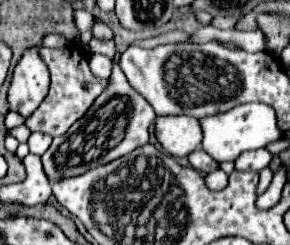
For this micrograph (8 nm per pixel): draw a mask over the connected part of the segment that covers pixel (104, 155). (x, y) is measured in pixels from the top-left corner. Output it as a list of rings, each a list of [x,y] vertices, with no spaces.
[[[92,38],[90,41],[92,53],[100,53],[109,57],[112,62],[112,75],[108,79],[106,91],[98,95],[98,99],[92,103],[92,107],[86,111],[82,119],[78,119],[64,135],[54,137],[50,149],[42,155],[44,171],[50,181],[60,177],[76,177],[86,173],[92,167],[104,165],[112,159],[124,157],[132,153],[136,147],[148,143],[148,129],[154,125],[156,113],[150,107],[150,103],[130,87],[126,75],[122,75],[122,69],[114,61],[116,52],[114,40],[101,41]]]

